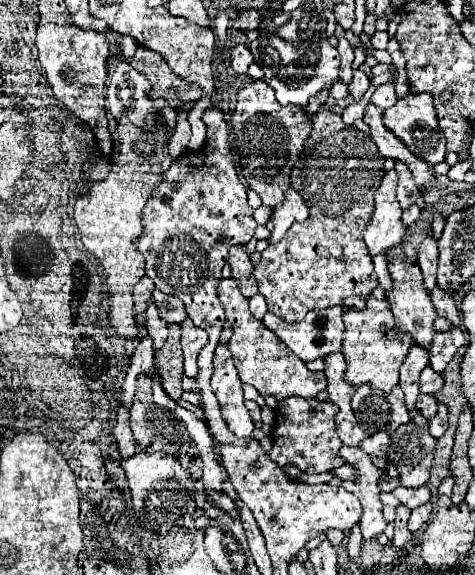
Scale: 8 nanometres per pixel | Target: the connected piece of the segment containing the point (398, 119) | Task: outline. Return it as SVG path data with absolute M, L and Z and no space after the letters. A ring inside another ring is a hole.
M408 94L406 98L398 100L392 108L384 112L384 126L392 130L392 134L398 136L408 146L408 150L412 150L412 154L426 160L428 166L436 166L438 162L444 162L446 152L448 152L446 138L438 126L432 94L418 94L418 96Z

